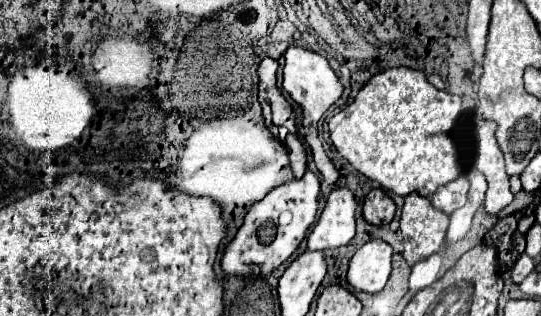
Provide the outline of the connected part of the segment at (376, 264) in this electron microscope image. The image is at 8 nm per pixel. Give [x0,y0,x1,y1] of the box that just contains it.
[349,240,393,292]

